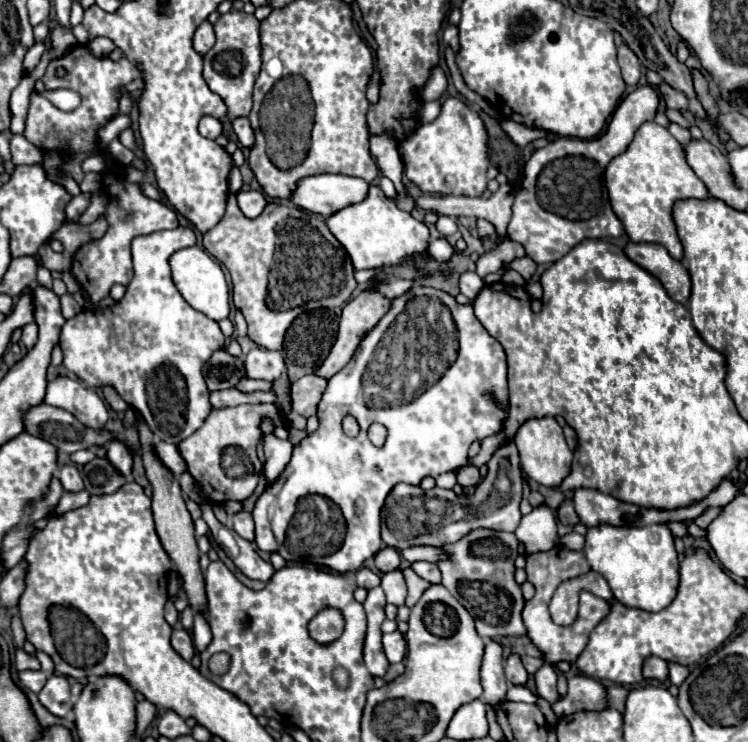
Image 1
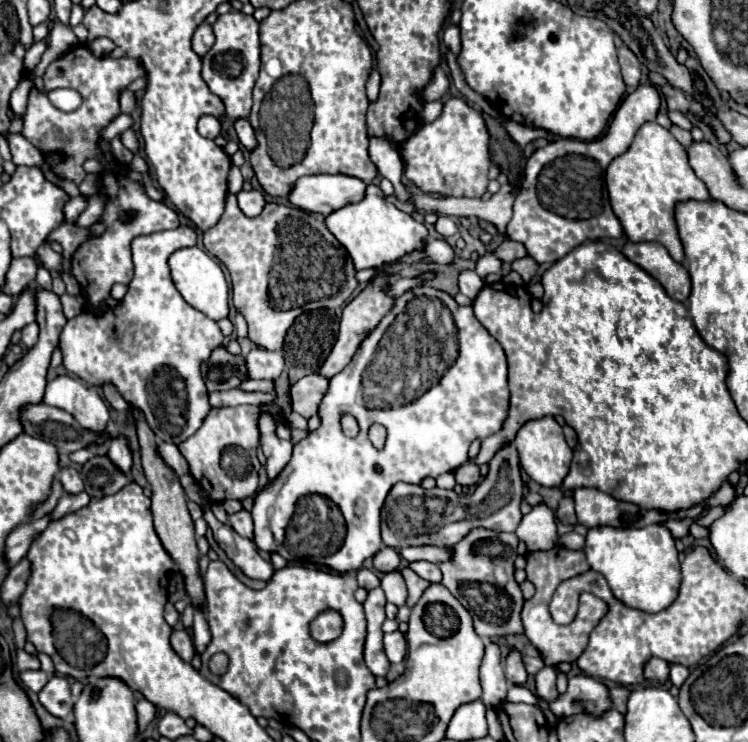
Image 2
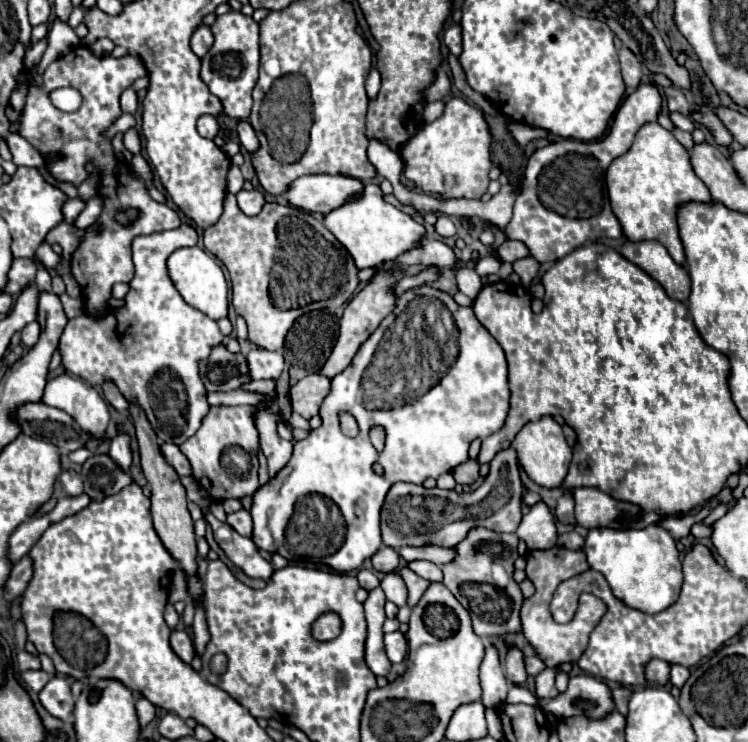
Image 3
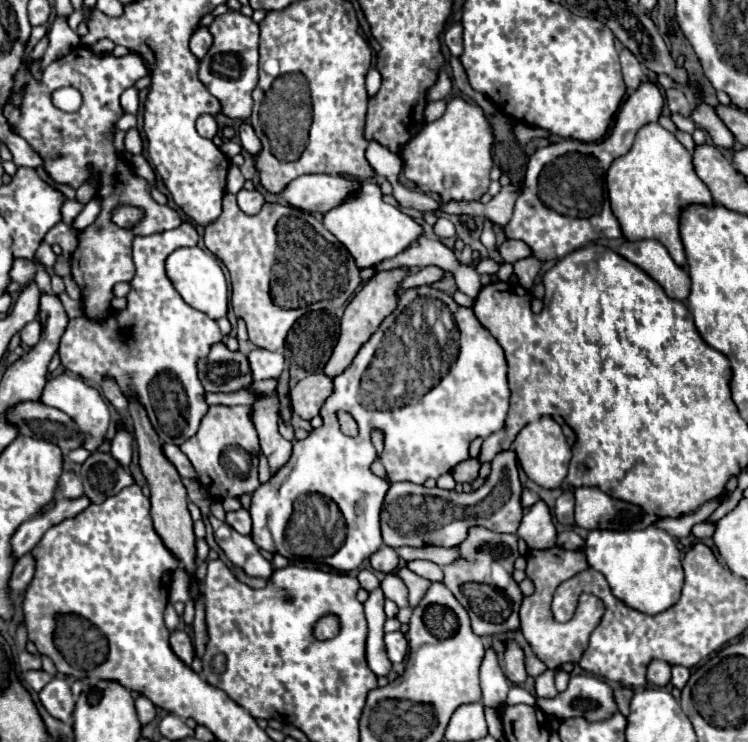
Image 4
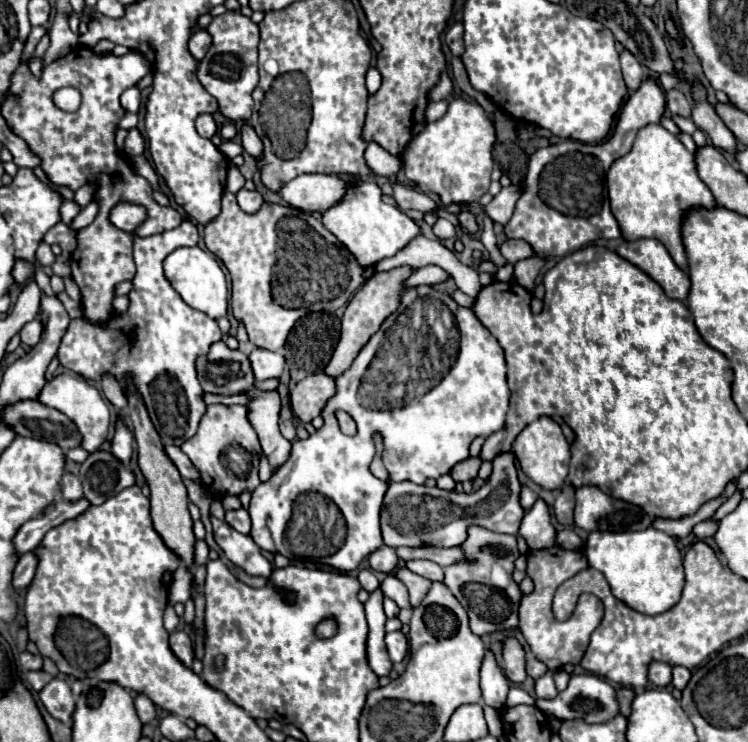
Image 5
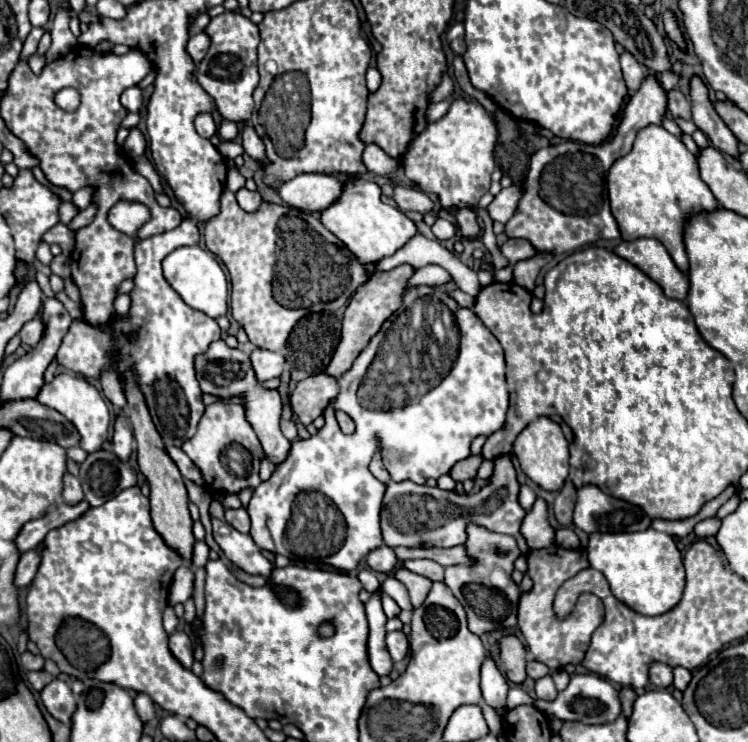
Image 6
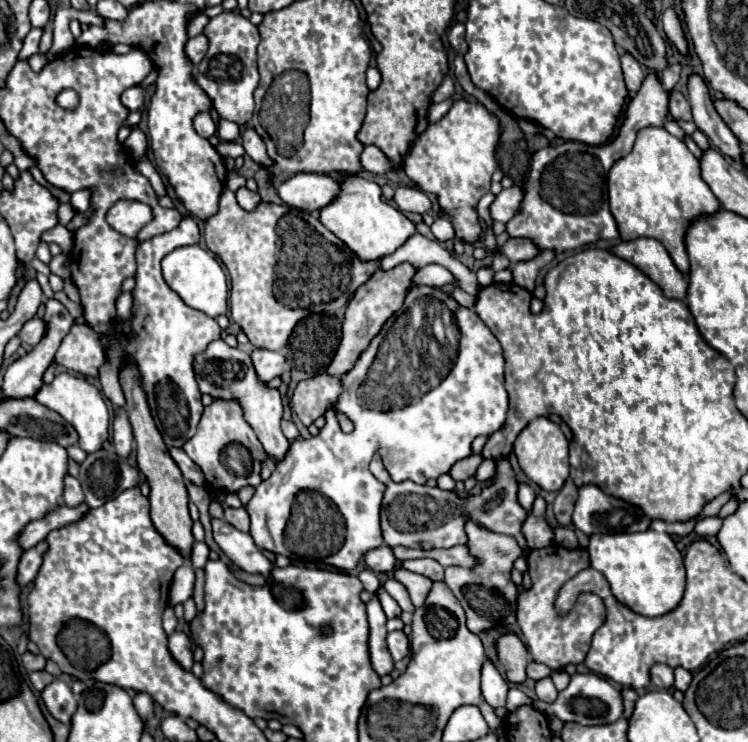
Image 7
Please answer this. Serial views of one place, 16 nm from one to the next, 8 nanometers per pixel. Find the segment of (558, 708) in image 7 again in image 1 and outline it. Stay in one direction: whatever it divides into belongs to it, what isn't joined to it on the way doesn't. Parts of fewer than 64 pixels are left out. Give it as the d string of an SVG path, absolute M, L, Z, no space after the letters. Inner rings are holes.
M584 674L568 678L568 692L552 704L558 718L576 712L600 712L606 708L610 708L606 686Z

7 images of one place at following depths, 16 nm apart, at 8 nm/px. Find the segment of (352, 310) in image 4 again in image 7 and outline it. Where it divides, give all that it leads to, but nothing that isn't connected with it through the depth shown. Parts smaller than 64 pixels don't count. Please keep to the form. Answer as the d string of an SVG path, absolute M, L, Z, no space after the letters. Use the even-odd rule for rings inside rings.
M404 262L392 270L376 270L370 276L370 280L356 290L354 298L350 300L350 304L346 308L346 318L344 318L344 326L342 326L342 342L340 342L340 348L336 350L332 364L328 366L328 374L344 376L348 370L352 370L352 366L356 364L360 354L368 348L372 338L382 330L386 320L402 308L406 292L412 286L414 274L416 274L416 268L408 262Z

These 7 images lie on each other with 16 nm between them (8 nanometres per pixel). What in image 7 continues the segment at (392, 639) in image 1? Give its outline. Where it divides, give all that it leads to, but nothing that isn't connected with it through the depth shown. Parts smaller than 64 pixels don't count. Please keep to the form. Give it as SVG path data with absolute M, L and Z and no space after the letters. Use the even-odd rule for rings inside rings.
M390 632L388 634L388 650L392 654L392 658L398 662L402 660L408 652L410 652L410 644L408 644L408 636L404 632Z

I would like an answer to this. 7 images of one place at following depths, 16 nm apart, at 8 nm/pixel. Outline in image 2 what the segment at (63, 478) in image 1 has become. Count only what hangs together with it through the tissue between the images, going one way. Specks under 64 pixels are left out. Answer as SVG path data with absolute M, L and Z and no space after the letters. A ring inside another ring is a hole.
M62 468L58 474L58 480L62 482L62 488L68 494L76 494L76 492L84 490L84 484L82 484L82 480L74 468Z

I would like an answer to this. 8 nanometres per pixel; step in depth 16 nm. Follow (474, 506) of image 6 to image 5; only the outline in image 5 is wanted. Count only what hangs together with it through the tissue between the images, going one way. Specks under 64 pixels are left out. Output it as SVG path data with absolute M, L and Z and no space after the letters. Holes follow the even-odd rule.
M500 454L494 460L494 470L488 482L472 494L456 494L440 488L418 486L414 482L390 482L382 506L382 538L386 546L438 546L438 542L464 542L466 526L478 524L492 532L516 536L521 555L529 552L526 541L518 535L524 508L518 502L520 482L514 468L514 454Z

